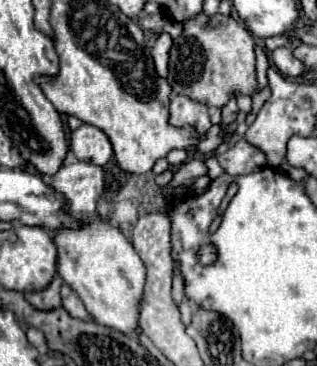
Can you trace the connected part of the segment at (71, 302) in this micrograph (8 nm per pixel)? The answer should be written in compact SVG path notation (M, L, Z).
M64 283L62 285L62 307L72 315L72 317L76 317L76 319L90 319L90 315L88 315L88 311L84 309L84 305L82 305L82 301L76 297L76 293Z

